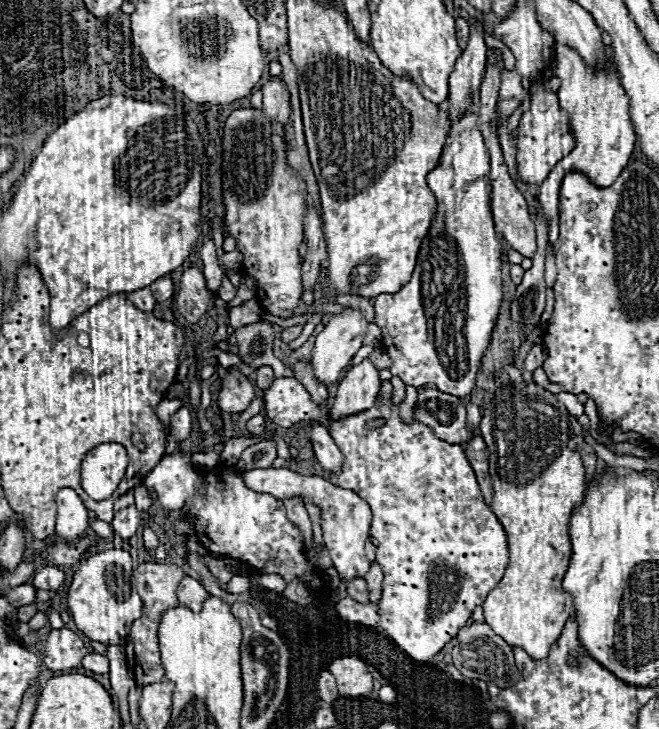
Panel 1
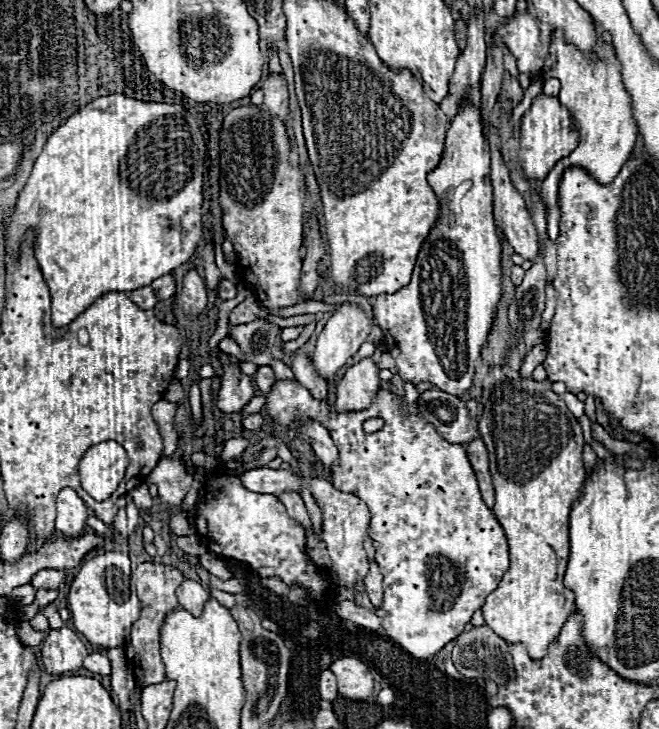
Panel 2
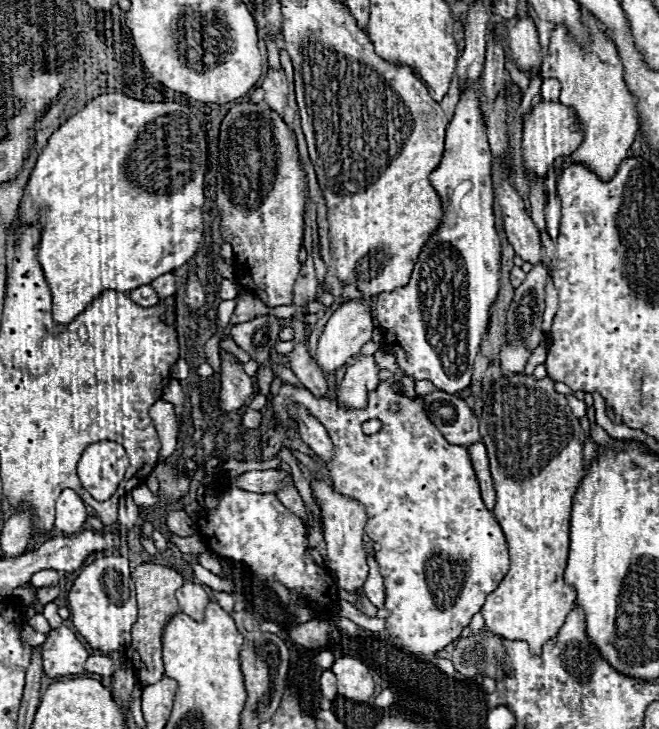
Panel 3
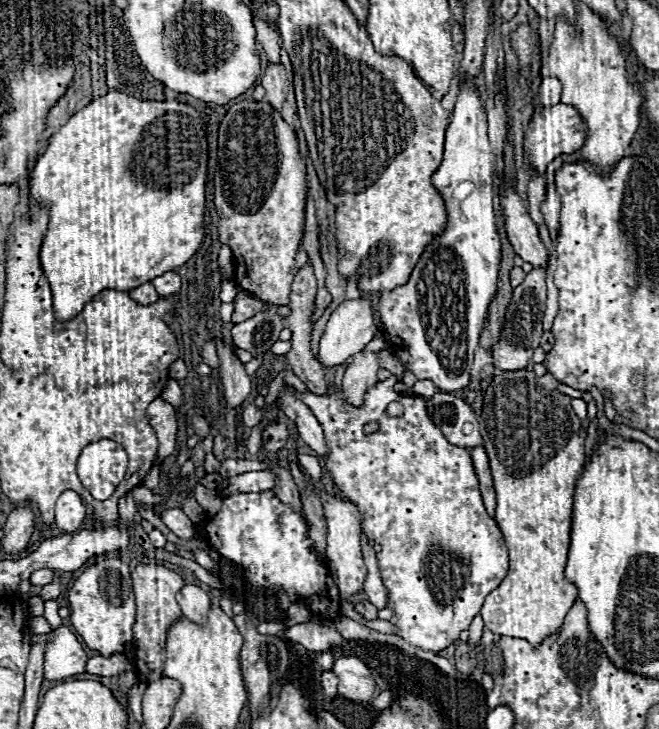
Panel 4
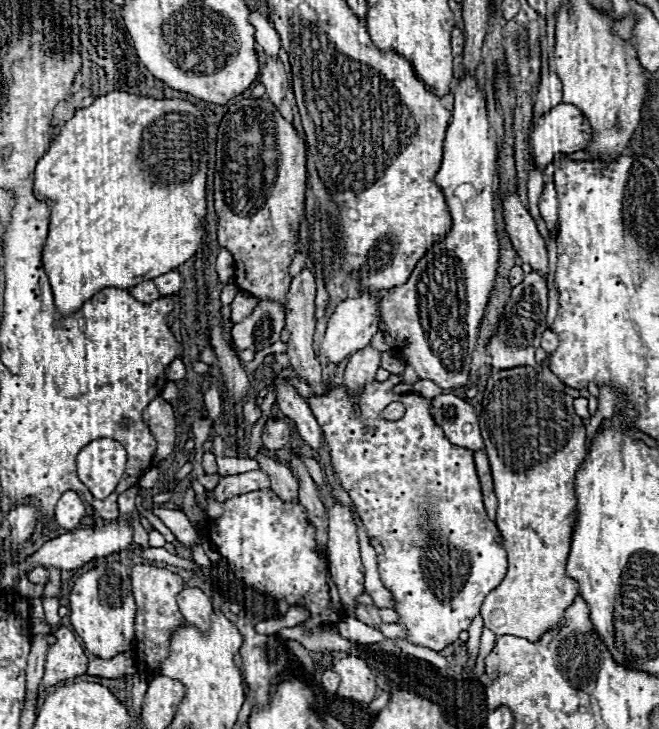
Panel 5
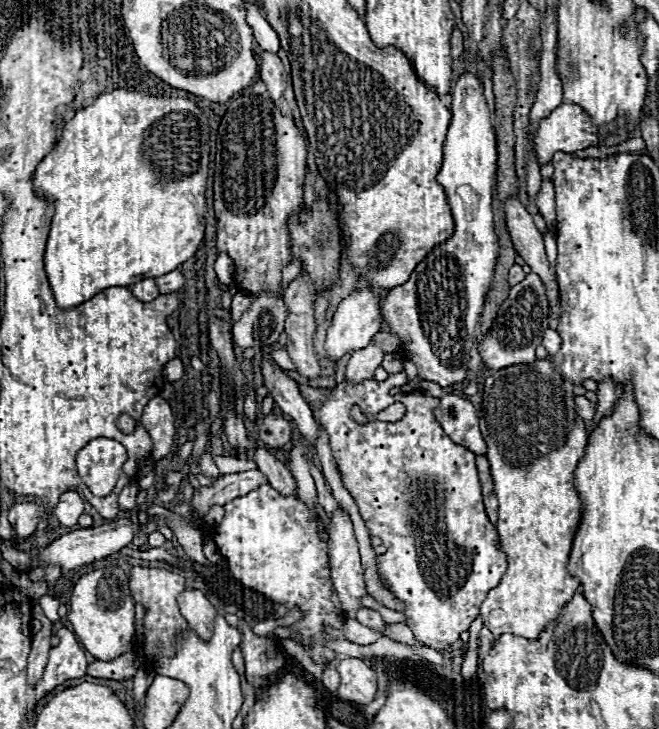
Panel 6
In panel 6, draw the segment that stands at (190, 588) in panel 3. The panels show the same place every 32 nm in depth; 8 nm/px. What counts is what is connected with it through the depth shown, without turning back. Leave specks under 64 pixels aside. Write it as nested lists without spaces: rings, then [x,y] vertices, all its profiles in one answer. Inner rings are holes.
[[[184,590],[178,596],[178,606],[182,616],[188,620],[188,626],[204,640],[212,636],[212,624],[216,610],[200,590]]]

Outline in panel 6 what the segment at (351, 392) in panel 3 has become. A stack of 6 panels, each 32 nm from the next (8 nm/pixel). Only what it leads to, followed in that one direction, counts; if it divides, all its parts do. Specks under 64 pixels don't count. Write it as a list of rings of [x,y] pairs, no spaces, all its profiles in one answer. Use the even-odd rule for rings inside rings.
[[[370,342],[366,348],[352,352],[352,358],[346,366],[346,382],[362,384],[364,380],[374,378],[374,370],[380,366],[384,356],[384,350],[380,350],[374,342]]]

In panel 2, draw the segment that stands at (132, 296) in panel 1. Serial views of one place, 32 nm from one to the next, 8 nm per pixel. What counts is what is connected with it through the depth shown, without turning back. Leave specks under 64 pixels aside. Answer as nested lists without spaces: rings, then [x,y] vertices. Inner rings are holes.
[[[144,286],[144,288],[138,288],[138,290],[130,292],[130,300],[142,310],[150,310],[150,308],[156,306],[156,296],[154,296],[150,286]]]

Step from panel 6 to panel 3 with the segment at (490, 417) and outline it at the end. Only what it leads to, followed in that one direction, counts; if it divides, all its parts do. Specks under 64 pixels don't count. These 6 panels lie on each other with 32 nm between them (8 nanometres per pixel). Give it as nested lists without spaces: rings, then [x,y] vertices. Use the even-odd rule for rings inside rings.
[[[524,374],[502,376],[492,384],[480,416],[480,434],[490,456],[490,470],[496,488],[494,516],[502,526],[510,550],[510,570],[498,588],[488,594],[480,612],[484,614],[486,628],[494,634],[506,640],[524,640],[530,646],[530,652],[540,656],[544,644],[558,634],[576,602],[576,592],[564,584],[564,570],[570,544],[572,500],[584,478],[582,448],[586,438],[578,418],[568,408],[564,394],[554,392],[554,380],[536,380],[534,376]]]

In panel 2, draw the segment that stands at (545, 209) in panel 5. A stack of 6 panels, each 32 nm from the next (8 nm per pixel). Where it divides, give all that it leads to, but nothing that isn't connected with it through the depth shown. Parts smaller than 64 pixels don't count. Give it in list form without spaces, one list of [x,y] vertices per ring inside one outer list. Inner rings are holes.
[[[556,206],[556,208],[552,208],[550,214],[548,214],[548,236],[550,236],[552,242],[554,242],[556,236],[558,236],[558,218],[560,218],[560,212],[558,212],[558,206]]]

